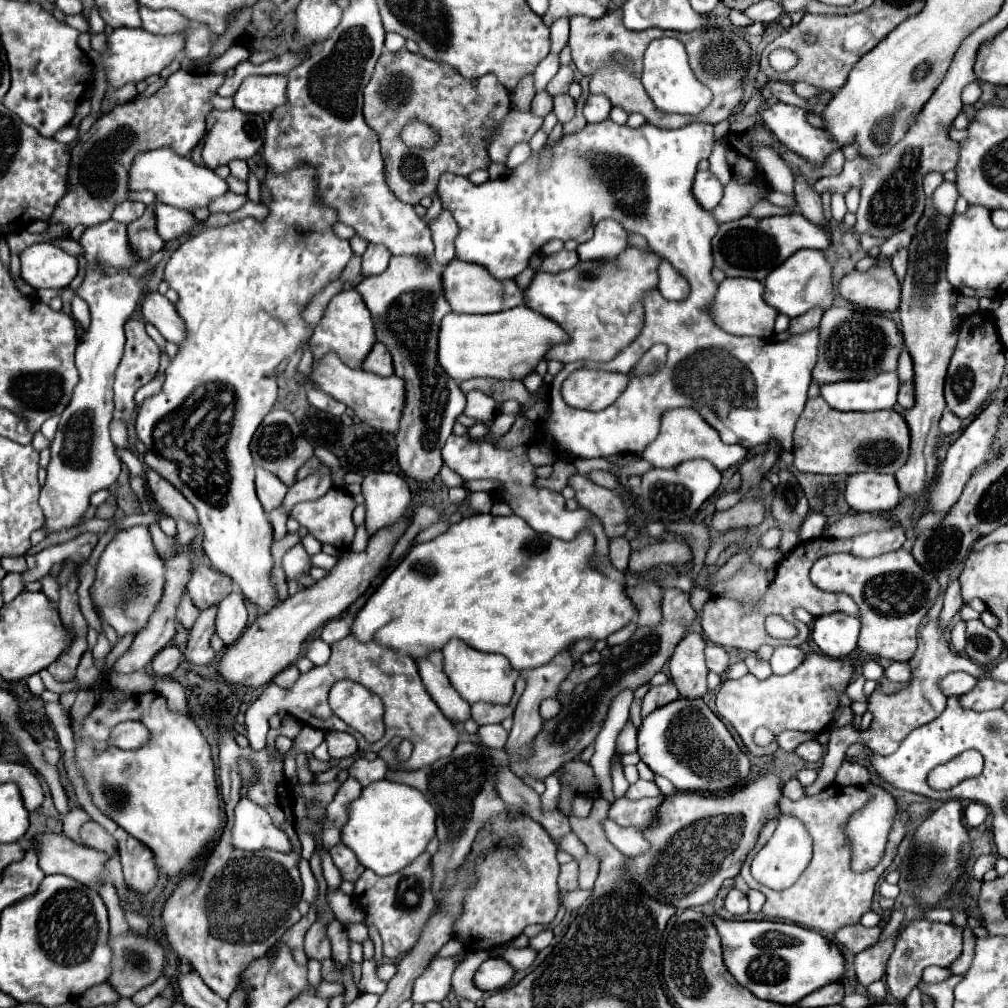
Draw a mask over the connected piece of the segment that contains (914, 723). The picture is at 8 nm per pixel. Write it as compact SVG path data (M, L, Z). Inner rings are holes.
M942 597L928 611L928 615L924 617L924 623L918 629L918 651L910 659L910 669L912 669L910 685L906 689L898 691L896 695L884 695L880 691L874 691L870 695L868 711L874 715L874 719L872 719L872 725L868 731L858 731L854 725L830 729L830 743L828 743L828 751L824 755L824 763L818 771L818 779L810 787L804 789L804 795L818 795L820 791L824 791L824 787L832 785L832 779L834 779L840 763L844 761L844 753L852 743L866 743L870 747L870 751L874 751L878 755L890 755L898 749L902 739L906 739L906 735L912 729L920 727L922 723L930 723L930 719L936 719L946 707L946 695L940 691L940 679L944 675L948 675L952 671L966 671L970 675L988 673L986 669L982 669L980 665L970 661L968 657L952 655L948 641L944 637L944 631L940 627L940 611L942 611Z

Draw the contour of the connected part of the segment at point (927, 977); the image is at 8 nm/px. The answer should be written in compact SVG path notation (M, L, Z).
M928 967L926 971L924 971L924 983L926 984L935 984L941 981L946 981L948 977L950 977L952 973L950 973L950 969L942 969L942 967Z

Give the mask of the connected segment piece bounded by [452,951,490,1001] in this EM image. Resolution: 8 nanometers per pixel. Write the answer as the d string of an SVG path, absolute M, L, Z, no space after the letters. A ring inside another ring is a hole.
M468 951L468 957L466 961L454 971L454 977L452 977L452 987L458 995L458 999L470 999L470 1001L476 1001L476 999L482 999L484 997L484 991L478 989L474 985L474 973L478 971L478 967L488 959L490 955L484 953L484 951Z

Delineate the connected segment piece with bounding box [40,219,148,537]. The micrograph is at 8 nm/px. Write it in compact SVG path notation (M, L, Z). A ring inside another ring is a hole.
M108 219L100 225L88 227L80 237L80 245L84 247L86 275L82 285L76 289L76 295L88 303L92 323L82 333L76 347L80 383L74 389L70 405L60 415L60 425L50 447L52 461L48 465L48 479L40 491L40 509L44 513L42 529L46 531L46 537L78 527L86 509L90 507L90 497L96 491L108 489L120 475L122 463L114 451L108 431L114 411L112 383L124 351L124 323L138 307L148 279L148 275L136 279L126 273L126 269L136 265L136 259L128 255L128 235L124 223ZM104 267L114 267L120 273L106 275Z

